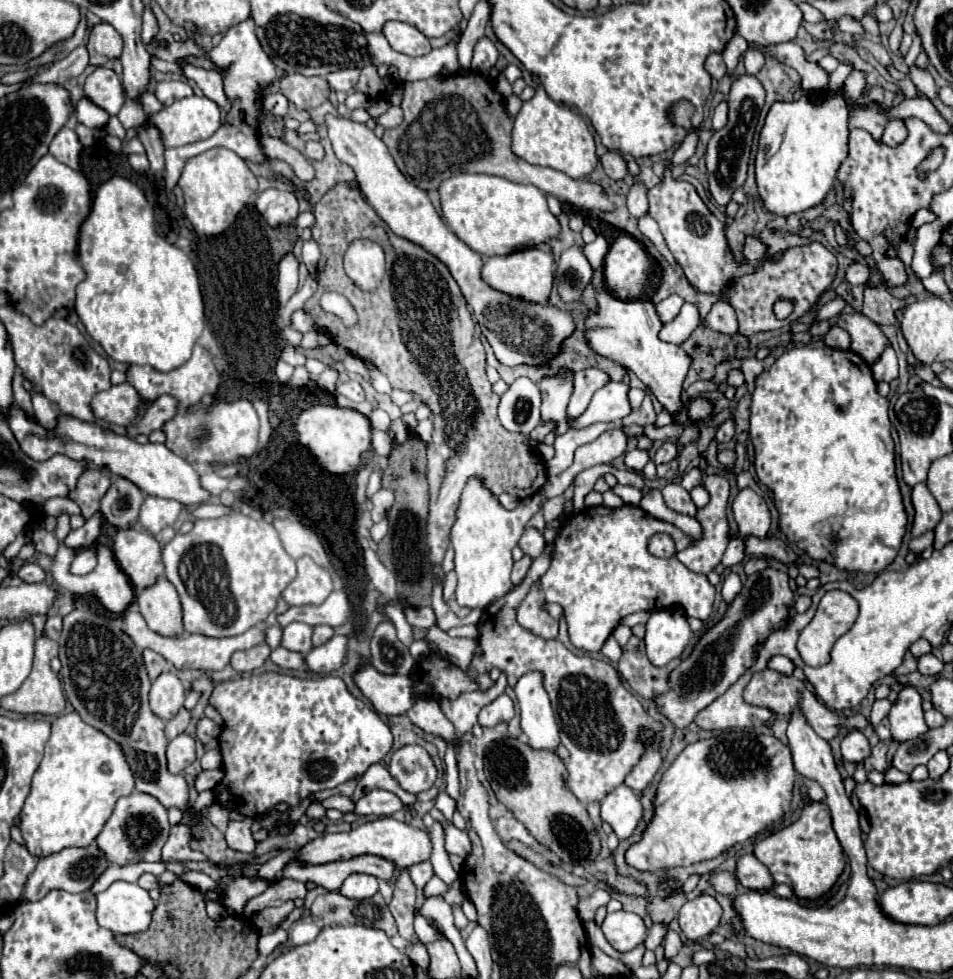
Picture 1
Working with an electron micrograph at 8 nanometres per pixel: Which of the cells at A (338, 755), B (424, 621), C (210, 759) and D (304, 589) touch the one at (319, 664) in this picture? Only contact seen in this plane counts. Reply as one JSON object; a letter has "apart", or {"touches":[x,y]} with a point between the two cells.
{"A":{"touches":[319,675]},"B":"apart","C":"apart","D":"apart"}

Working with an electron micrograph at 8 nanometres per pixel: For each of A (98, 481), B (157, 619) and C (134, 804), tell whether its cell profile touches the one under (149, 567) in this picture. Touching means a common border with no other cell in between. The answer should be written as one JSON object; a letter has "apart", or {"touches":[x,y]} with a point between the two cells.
{"A":"apart","B":{"touches":[149,586]},"C":"apart"}

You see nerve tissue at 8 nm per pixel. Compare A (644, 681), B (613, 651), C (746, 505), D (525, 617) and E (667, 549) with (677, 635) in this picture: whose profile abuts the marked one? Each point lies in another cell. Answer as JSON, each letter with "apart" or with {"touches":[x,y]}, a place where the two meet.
{"A":{"touches":[651,661]},"B":"apart","C":"apart","D":{"touches":[663,608]},"E":"apart"}

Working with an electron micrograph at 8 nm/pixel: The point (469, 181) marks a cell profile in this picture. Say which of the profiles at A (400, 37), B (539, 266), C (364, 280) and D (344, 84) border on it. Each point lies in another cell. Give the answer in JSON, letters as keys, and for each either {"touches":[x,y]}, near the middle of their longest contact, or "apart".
{"A":"apart","B":{"touches":[516,251]},"C":"apart","D":"apart"}

